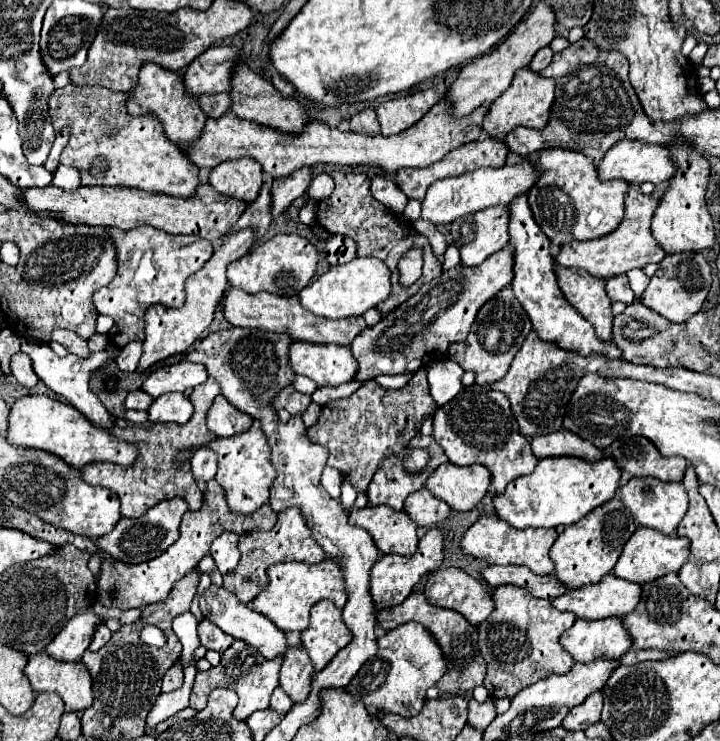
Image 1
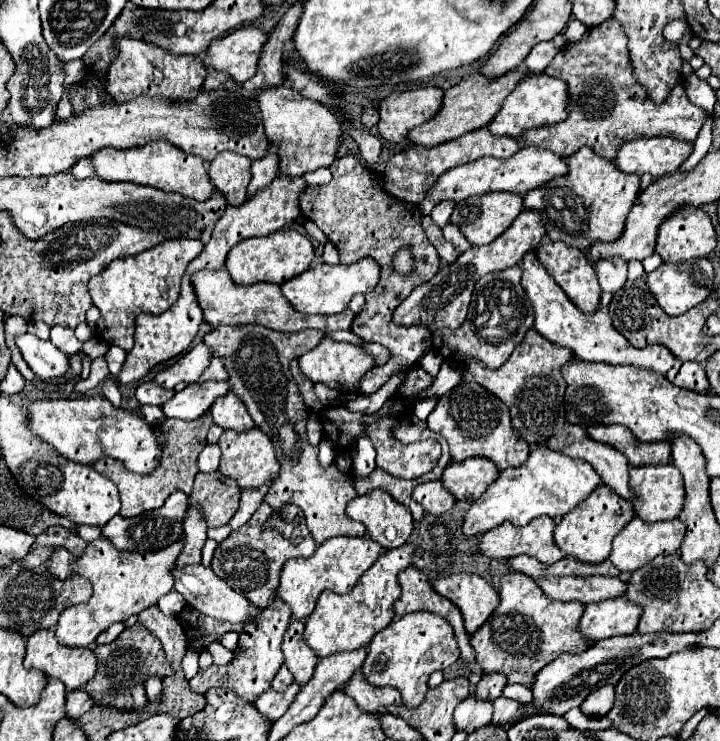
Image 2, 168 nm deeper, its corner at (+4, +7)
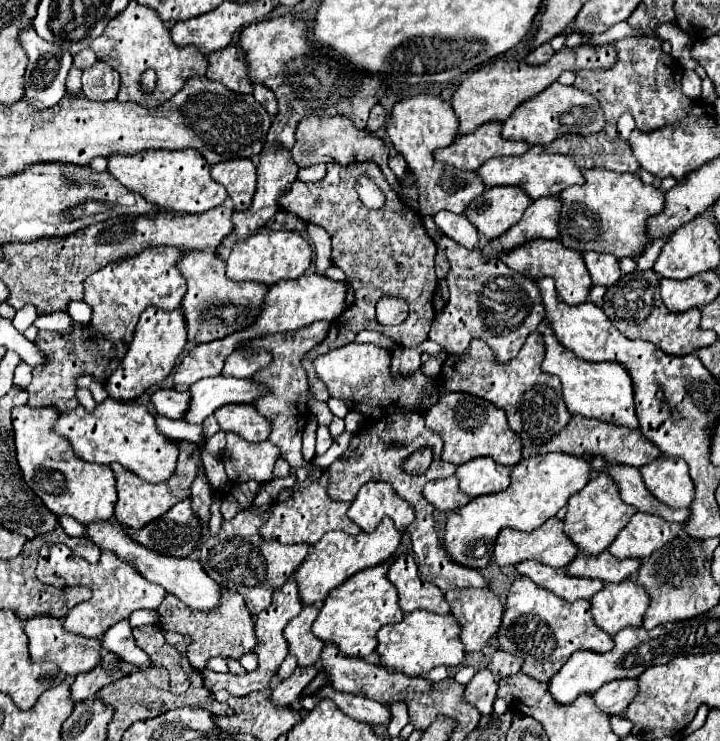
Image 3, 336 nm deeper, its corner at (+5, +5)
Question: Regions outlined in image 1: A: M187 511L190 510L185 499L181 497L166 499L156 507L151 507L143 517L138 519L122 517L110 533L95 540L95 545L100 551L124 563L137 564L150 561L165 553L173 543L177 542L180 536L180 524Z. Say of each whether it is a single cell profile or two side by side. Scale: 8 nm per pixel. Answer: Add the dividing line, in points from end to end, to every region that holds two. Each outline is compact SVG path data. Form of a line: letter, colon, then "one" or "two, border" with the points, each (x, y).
A: one

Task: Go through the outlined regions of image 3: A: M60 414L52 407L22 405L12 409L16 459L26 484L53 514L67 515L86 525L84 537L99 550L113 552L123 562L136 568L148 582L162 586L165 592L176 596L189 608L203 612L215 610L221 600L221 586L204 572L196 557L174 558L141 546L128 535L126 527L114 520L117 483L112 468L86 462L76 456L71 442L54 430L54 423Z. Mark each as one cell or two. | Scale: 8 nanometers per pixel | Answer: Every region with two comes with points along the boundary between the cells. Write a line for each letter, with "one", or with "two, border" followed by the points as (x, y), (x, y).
A: two, border (113, 520), (91, 521), (86, 525)

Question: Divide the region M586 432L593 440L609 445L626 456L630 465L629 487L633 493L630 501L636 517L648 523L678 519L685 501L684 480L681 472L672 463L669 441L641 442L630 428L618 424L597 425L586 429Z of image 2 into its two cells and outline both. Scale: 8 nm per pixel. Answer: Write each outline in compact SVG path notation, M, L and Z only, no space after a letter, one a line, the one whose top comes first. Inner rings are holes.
M597 425L586 429L597 442L613 447L626 456L630 467L654 466L672 463L671 443L641 442L630 428L623 425Z
M673 463L630 467L629 487L636 517L648 523L678 519L684 506L685 489L683 476Z

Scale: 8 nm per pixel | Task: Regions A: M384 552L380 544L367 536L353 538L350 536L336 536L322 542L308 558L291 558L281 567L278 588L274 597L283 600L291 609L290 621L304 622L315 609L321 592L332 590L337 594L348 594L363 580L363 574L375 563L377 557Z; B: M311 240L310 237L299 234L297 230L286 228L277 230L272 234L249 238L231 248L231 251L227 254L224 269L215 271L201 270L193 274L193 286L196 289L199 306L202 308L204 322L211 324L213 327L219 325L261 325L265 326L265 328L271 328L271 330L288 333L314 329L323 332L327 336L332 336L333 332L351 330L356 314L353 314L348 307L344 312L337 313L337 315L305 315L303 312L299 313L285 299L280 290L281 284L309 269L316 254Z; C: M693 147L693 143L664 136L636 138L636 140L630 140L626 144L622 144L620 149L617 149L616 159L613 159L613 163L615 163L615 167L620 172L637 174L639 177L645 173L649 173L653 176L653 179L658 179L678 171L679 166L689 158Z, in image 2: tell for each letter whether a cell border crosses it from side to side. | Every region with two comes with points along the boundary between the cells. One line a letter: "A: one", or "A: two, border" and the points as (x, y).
A: one
B: two, border (224, 269), (228, 271), (230, 277), (238, 284), (251, 285), (264, 281), (279, 285)
C: one

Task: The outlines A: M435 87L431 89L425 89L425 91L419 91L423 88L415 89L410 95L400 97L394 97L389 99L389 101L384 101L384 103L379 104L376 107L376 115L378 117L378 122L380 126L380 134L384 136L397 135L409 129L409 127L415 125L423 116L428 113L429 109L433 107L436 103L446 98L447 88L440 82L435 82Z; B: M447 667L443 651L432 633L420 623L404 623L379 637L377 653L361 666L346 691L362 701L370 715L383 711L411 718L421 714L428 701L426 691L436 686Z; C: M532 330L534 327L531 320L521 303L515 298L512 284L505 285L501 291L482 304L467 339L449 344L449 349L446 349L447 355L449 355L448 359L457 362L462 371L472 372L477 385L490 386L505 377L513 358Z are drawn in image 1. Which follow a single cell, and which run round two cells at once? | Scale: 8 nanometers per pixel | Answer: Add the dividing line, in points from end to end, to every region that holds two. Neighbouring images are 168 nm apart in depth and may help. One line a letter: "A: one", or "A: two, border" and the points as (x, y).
A: one
B: one
C: one

